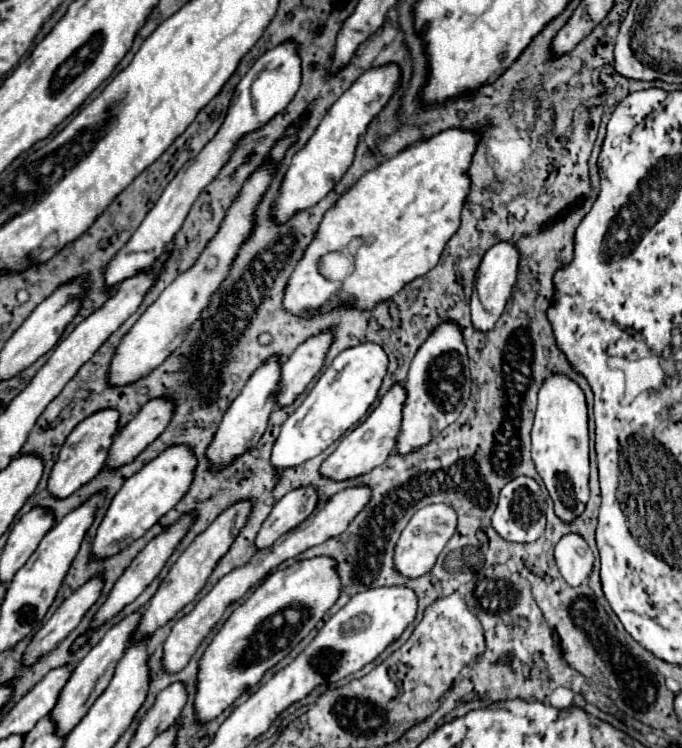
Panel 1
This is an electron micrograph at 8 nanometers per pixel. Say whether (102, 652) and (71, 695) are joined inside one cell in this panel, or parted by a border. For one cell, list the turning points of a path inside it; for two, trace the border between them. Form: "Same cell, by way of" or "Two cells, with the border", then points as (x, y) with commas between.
Same cell, by way of (94, 661)

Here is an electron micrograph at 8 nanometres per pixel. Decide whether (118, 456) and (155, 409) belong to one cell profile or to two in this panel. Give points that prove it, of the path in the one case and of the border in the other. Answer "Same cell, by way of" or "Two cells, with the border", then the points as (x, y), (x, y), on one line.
Same cell, by way of (132, 443), (143, 428)

